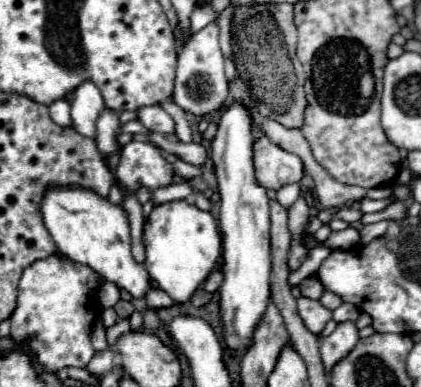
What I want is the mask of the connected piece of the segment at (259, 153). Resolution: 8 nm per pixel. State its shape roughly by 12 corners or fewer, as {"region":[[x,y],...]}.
{"region":[[270,139],[254,143],[254,175],[264,189],[300,183],[302,161]]}

